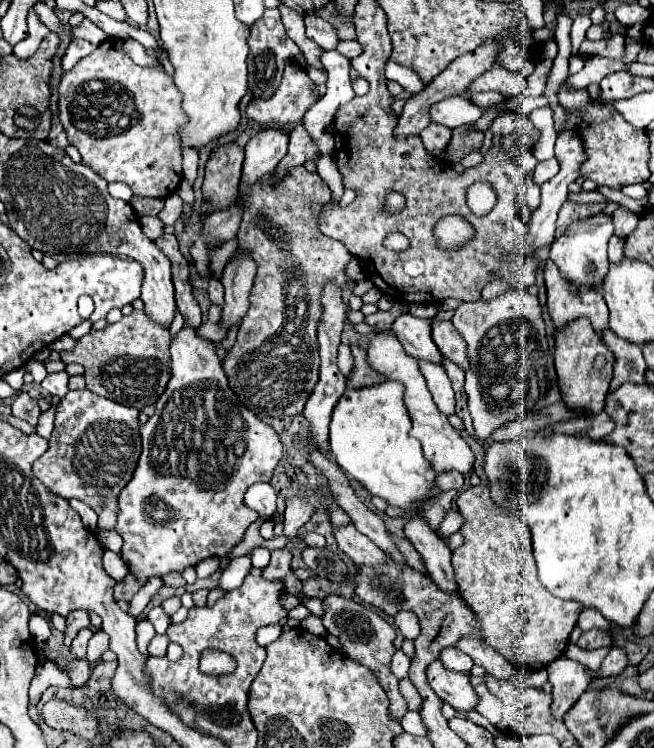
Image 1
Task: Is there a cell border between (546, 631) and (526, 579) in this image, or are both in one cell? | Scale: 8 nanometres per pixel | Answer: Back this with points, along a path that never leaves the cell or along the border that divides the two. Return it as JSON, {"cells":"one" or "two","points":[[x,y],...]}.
{"cells":"one","points":[[546,625]]}

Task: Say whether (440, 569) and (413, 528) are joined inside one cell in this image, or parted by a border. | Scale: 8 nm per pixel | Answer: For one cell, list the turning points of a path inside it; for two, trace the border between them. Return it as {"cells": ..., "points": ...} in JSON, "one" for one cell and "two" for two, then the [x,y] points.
{"cells":"one","points":[[429,548]]}

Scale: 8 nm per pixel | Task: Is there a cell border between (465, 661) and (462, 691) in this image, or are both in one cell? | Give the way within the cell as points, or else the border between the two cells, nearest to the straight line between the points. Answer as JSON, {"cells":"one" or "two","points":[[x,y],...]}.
{"cells":"two","points":[[439,659],[440,662],[442,662],[442,664],[448,670],[451,670],[452,672],[469,674]]}

